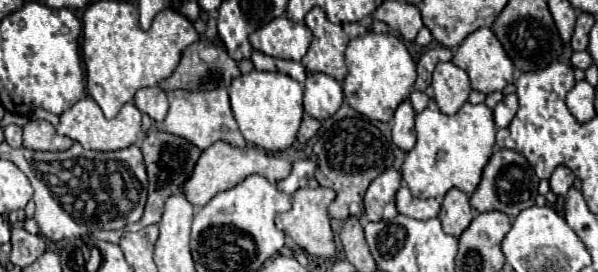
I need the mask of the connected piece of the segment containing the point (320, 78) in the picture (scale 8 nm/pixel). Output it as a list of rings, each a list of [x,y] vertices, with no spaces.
[[[321,72],[307,74],[303,96],[305,112],[309,112],[317,120],[325,120],[339,110],[341,102],[343,102],[343,90],[335,78]]]

